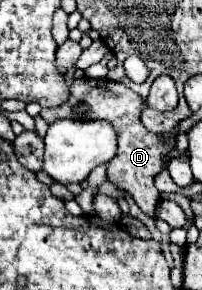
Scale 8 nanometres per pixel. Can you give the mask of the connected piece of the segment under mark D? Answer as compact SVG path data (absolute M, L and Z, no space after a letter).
M76 78L72 88L70 88L70 98L66 104L56 106L56 108L42 108L40 116L52 124L62 118L72 118L72 120L108 120L118 128L118 154L114 160L108 162L108 180L122 192L130 194L134 202L140 206L142 212L154 218L156 206L160 202L158 190L154 186L154 176L166 168L166 160L162 158L164 152L174 148L174 142L162 144L158 134L152 134L144 128L140 122L140 112L142 112L144 100L132 92L128 86L112 82L112 80L92 80L92 78Z

